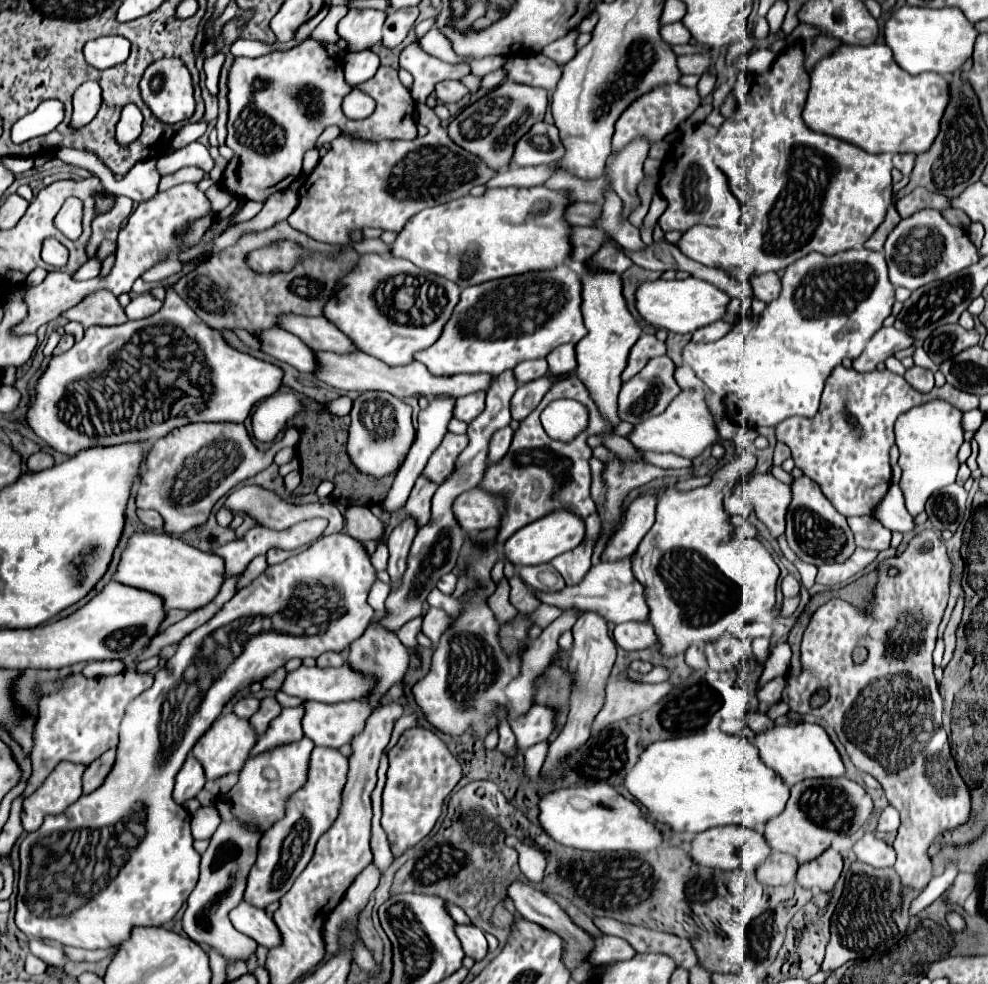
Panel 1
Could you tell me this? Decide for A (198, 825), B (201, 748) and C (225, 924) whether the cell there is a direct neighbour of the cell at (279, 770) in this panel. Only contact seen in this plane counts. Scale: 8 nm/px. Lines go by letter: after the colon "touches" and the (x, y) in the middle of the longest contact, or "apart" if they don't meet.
A: touches (217, 812)
B: touches (244, 766)
C: touches (242, 825)

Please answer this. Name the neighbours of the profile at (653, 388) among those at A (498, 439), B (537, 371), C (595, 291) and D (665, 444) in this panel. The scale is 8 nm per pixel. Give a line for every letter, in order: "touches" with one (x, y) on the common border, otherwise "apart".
A: apart
B: apart
C: touches (617, 402)
D: touches (659, 413)

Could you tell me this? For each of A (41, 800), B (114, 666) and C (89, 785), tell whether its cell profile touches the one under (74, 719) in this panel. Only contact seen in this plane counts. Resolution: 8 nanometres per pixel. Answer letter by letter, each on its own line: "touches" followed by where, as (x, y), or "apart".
A: touches (52, 771)
B: touches (99, 676)
C: touches (101, 755)

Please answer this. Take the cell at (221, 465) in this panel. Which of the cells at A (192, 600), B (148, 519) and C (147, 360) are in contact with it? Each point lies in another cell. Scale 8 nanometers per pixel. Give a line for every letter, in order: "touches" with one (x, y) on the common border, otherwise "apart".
A: touches (171, 534)
B: touches (158, 513)
C: touches (197, 422)

